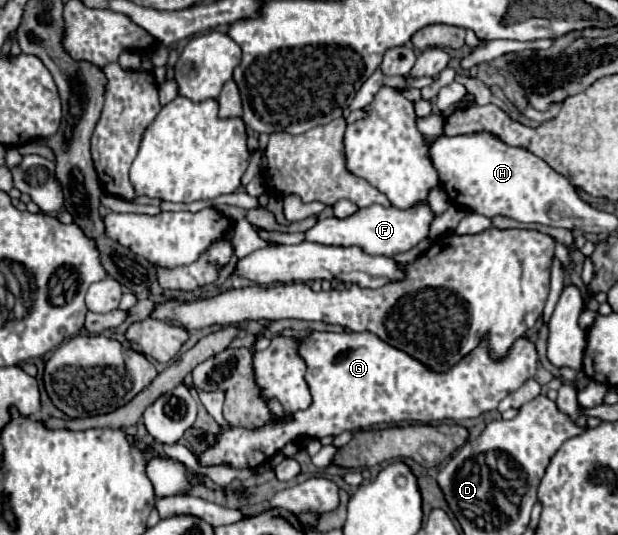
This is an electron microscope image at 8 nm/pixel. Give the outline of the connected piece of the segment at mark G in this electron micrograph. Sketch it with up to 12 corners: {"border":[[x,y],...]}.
{"border":[[370,332],[300,342],[312,406],[222,430],[202,464],[256,468],[286,442],[476,418],[534,378],[518,338],[446,372]]}

